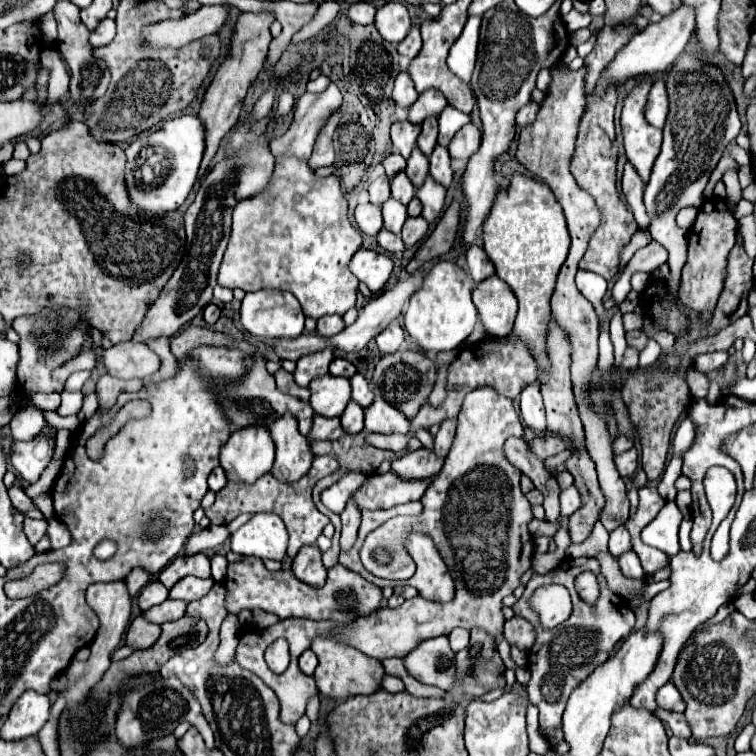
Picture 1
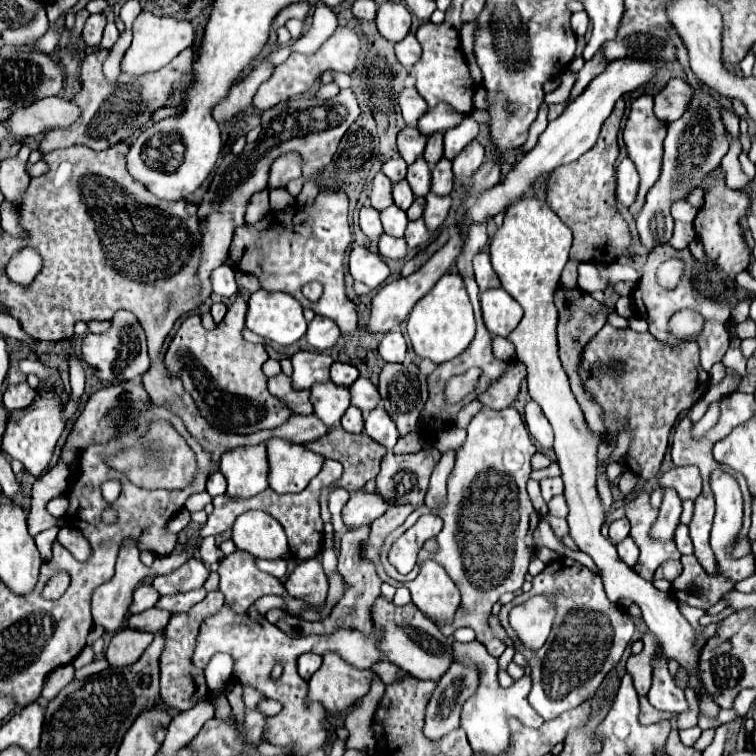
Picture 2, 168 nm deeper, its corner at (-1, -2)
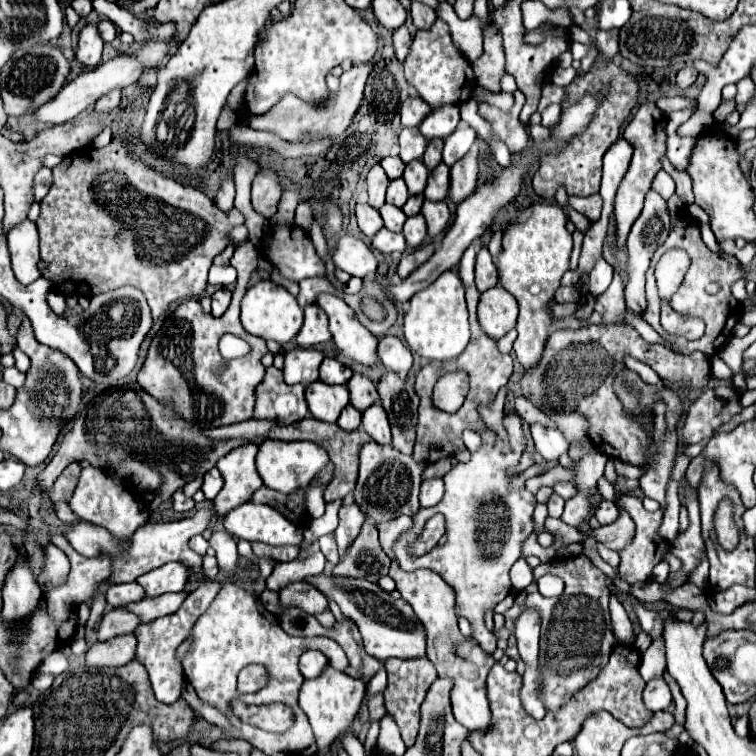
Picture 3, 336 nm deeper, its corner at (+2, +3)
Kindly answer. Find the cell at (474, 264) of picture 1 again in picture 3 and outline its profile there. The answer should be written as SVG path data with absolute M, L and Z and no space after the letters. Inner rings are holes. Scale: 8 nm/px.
M483 246L477 254L477 264L475 264L475 286L479 292L485 292L493 286L499 284L499 276L497 276L497 266L493 264L493 258L489 254L489 250Z

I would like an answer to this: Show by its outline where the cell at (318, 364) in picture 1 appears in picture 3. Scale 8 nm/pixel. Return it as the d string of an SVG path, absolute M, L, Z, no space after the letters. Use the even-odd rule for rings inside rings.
M295 348L285 354L285 382L287 384L311 384L319 378L319 364L325 356L315 348Z

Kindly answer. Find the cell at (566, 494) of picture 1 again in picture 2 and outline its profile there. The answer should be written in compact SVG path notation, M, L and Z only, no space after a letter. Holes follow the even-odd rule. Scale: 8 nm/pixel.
M556 495L556 497L548 503L548 509L550 509L550 513L556 515L556 517L566 517L566 515L568 515L568 505L566 505L564 495Z

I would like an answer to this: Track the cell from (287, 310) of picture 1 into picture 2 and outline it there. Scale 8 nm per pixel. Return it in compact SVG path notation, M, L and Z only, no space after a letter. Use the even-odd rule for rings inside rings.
M266 289L250 295L246 327L280 345L292 345L306 333L302 305L288 293L268 293Z

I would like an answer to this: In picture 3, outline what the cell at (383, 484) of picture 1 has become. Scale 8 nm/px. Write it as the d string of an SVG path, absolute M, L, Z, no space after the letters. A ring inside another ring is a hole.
M355 504L339 510L339 526L335 530L335 542L337 542L337 548L339 548L341 556L345 554L345 550L357 538L359 528L361 528L363 522L365 522L365 516L363 516L363 512Z

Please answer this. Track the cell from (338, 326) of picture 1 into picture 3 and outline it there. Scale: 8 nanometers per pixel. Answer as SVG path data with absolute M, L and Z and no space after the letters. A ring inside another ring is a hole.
M313 304L305 308L305 322L295 340L303 348L331 340L331 332L327 328L327 314L319 306Z

